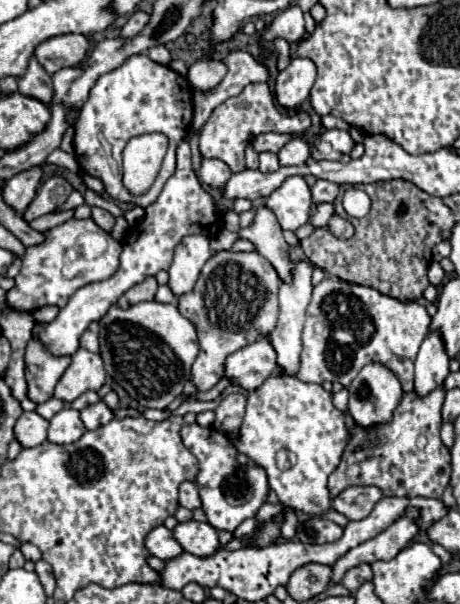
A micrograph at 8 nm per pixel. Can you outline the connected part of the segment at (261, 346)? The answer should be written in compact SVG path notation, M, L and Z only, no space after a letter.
M266 334L262 340L236 350L226 358L226 376L246 388L256 390L276 370L276 350L272 338Z

